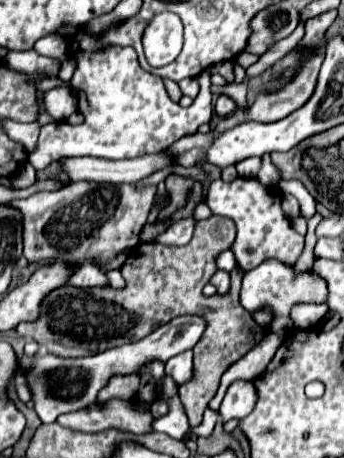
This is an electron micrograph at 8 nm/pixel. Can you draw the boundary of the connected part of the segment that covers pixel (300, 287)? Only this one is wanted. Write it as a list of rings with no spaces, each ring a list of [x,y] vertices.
[[[267,260],[265,264],[257,266],[255,270],[249,270],[243,274],[239,302],[249,312],[269,306],[275,314],[271,330],[287,332],[293,328],[293,322],[289,318],[291,306],[297,302],[317,302],[319,304],[325,300],[325,292],[327,292],[325,282],[319,276],[313,276],[313,272],[303,272],[303,274],[293,276],[293,268],[285,268],[285,264],[277,264],[277,260]]]

